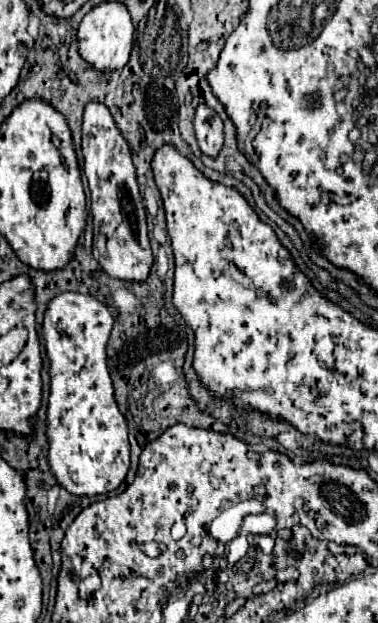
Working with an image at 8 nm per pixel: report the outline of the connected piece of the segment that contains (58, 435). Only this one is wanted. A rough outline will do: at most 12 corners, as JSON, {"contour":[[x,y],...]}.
{"contour":[[57,294],[47,462],[71,494],[115,490],[130,467],[105,346],[113,316]]}

